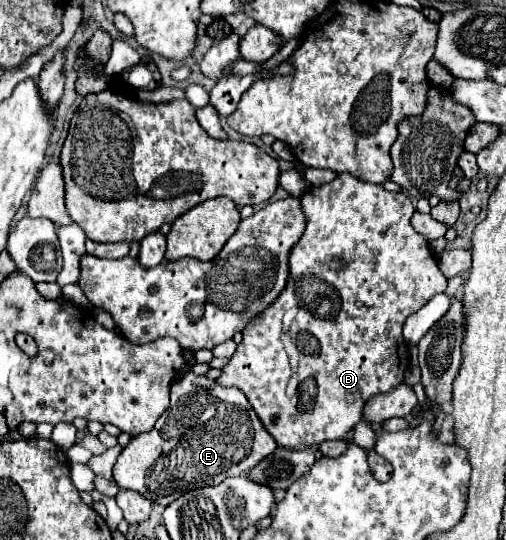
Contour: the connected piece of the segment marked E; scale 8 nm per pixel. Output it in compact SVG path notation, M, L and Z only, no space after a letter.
M188 371L172 383L170 407L154 429L132 437L122 449L114 465L114 481L120 489L138 491L166 507L194 487L216 487L226 477L250 473L274 449L276 441L262 427L240 389L222 387Z

